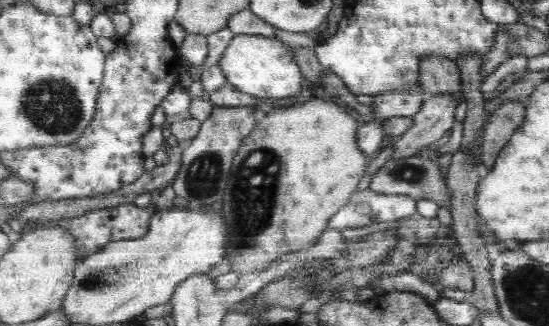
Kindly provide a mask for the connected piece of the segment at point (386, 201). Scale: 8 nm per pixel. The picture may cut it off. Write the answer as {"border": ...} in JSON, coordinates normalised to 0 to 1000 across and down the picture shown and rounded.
{"border":[[[676,580],[647,586],[601,669],[596,702],[668,693],[679,681],[760,663],[758,613],[734,595],[690,595]]]}

